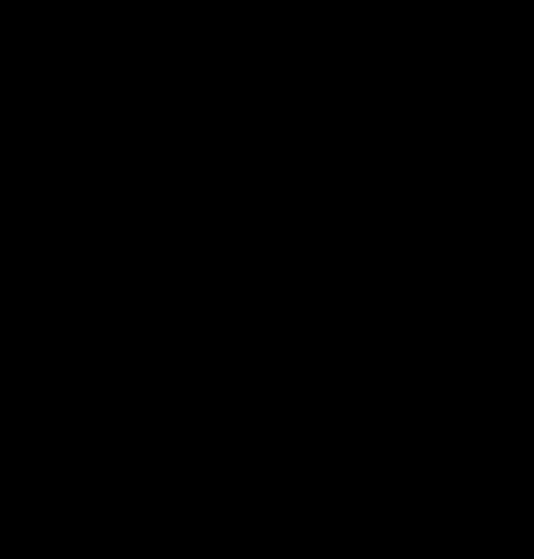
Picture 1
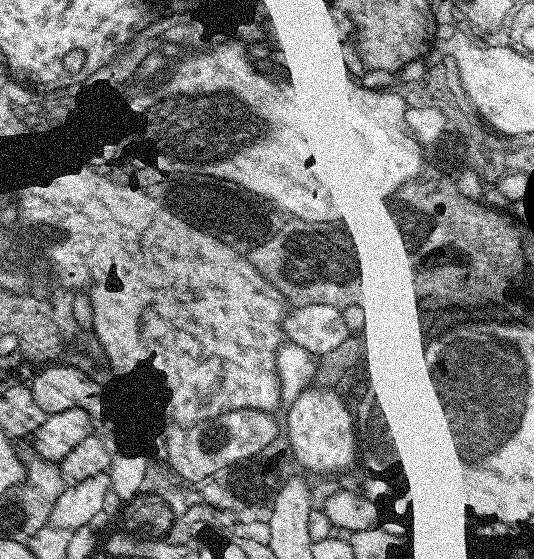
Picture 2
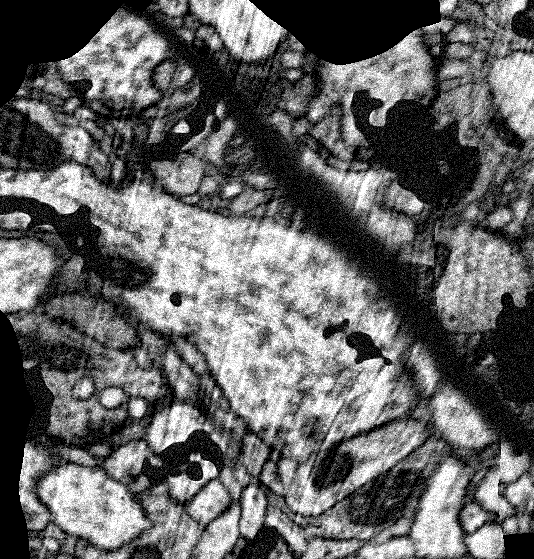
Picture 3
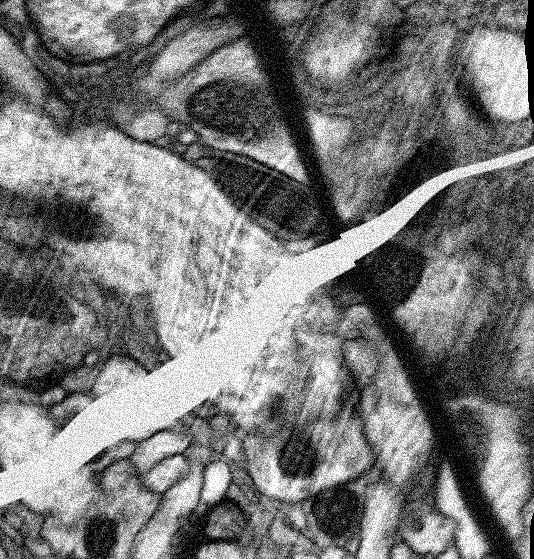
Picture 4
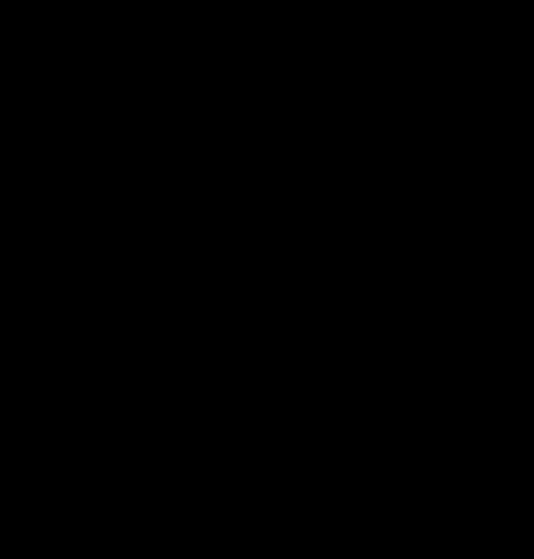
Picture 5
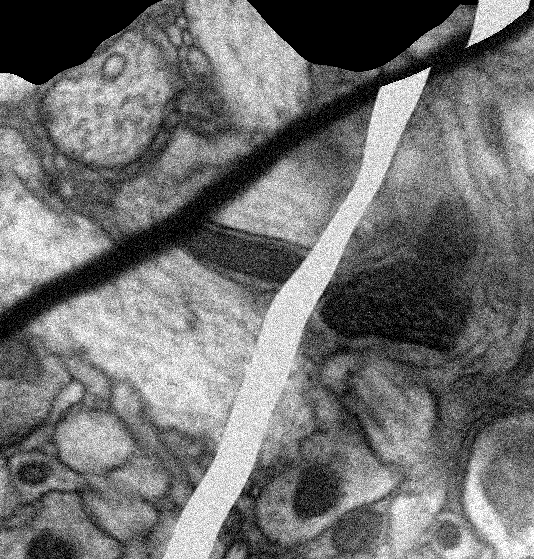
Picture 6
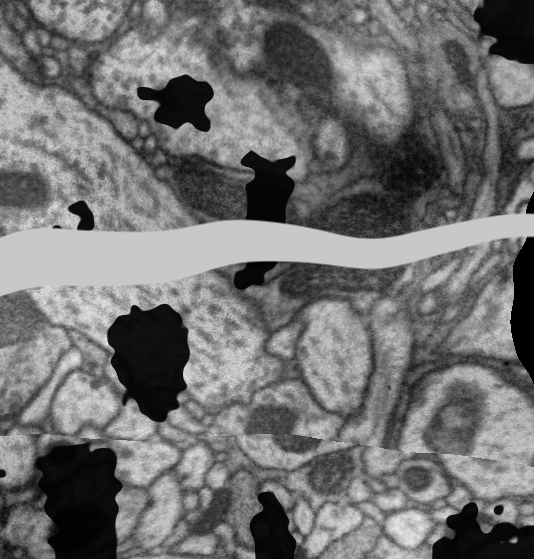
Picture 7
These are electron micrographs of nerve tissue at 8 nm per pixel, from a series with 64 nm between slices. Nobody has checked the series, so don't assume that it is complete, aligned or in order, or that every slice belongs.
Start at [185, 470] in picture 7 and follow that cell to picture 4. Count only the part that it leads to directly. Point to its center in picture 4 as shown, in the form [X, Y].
[184, 496]

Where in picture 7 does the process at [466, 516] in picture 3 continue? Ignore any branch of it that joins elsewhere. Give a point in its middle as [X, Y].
[392, 501]

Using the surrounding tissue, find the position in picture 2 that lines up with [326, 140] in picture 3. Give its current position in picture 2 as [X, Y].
[348, 57]

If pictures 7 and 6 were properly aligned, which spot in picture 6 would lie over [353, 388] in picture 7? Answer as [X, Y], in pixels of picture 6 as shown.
[416, 438]

